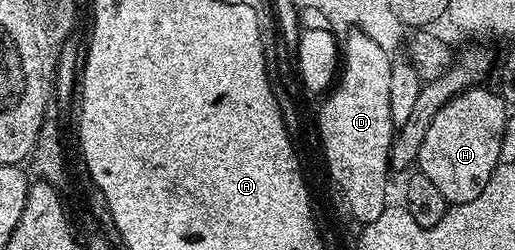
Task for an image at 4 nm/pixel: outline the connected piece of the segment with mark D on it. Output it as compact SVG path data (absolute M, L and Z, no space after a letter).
M352 28L347 31L349 33L342 38L342 69L338 74L338 81L331 87L330 93L325 97L324 103L320 106L320 146L324 149L324 162L328 165L328 174L336 181L336 186L341 190L342 201L350 208L353 216L363 224L378 220L378 216L382 216L385 206L389 205L388 198L388 174L390 175L390 159L392 157L392 139L394 137L394 127L390 116L390 78L391 68L394 63L394 58L389 51L376 44L370 36L364 34L364 31L357 28Z

